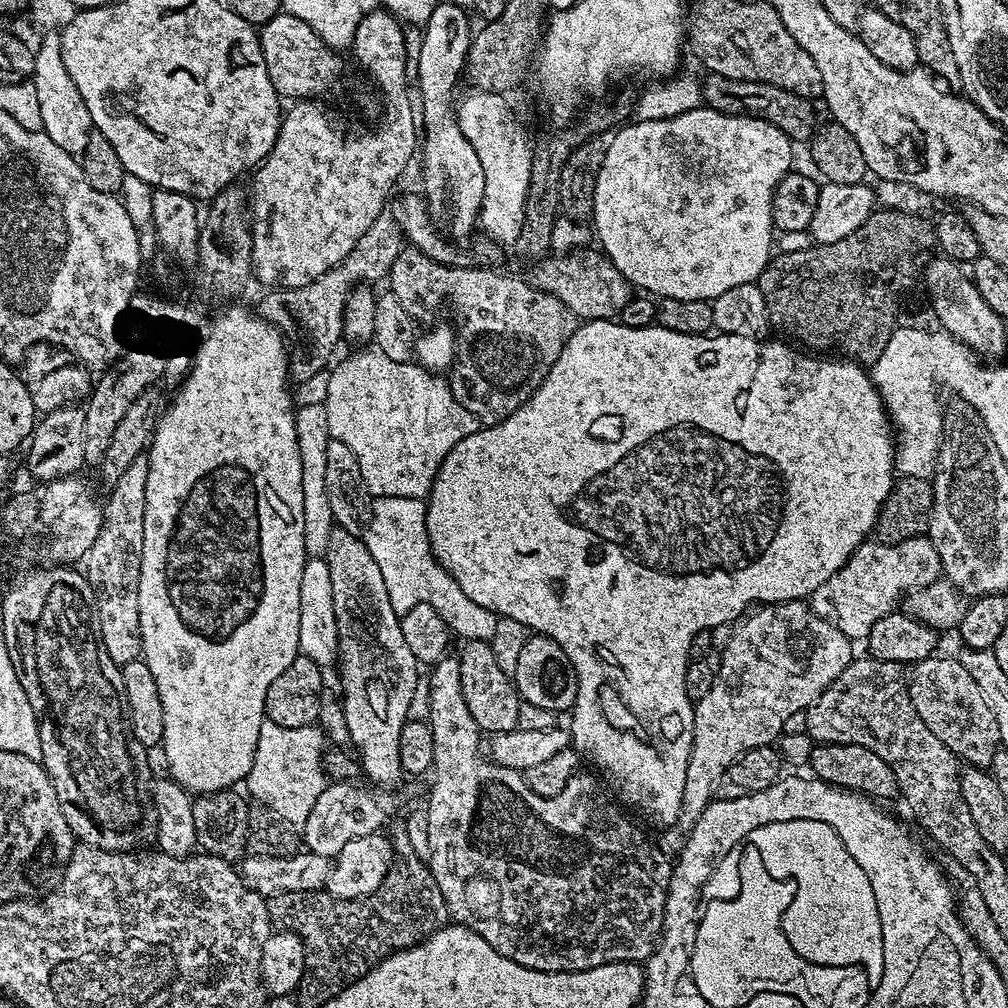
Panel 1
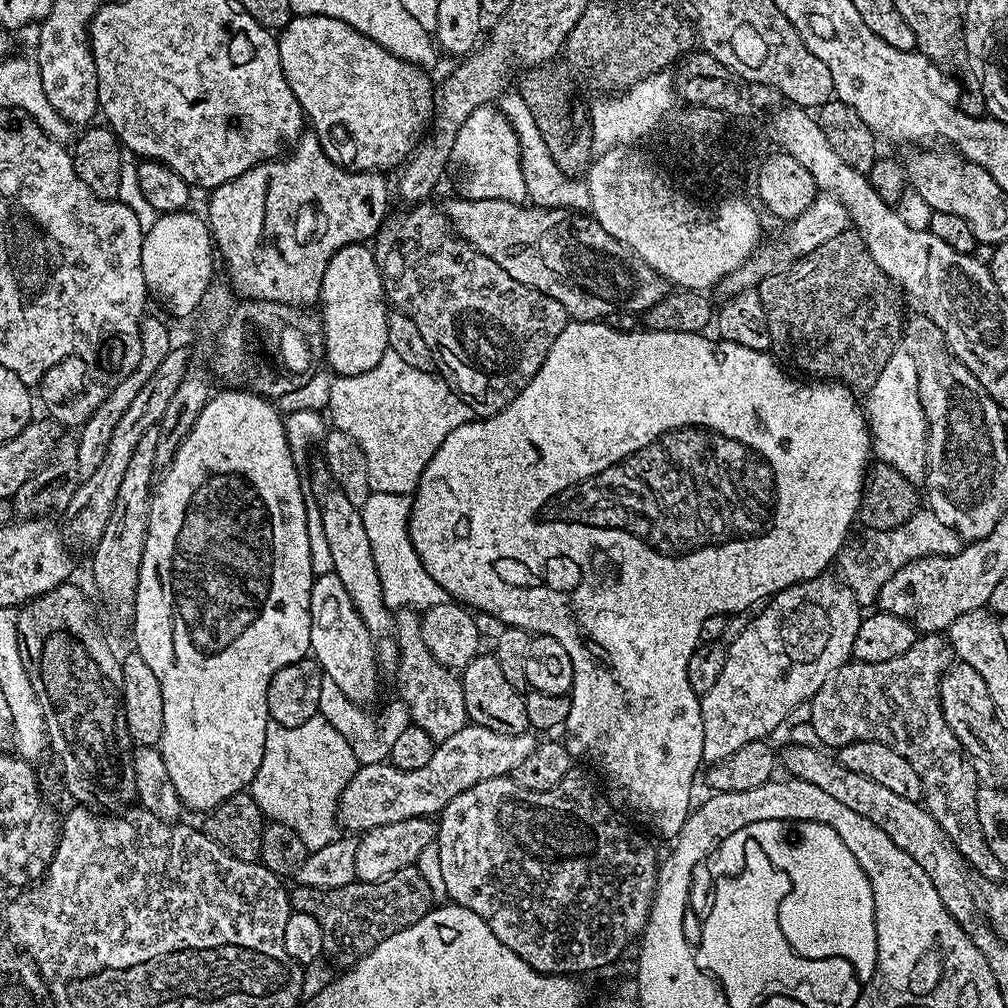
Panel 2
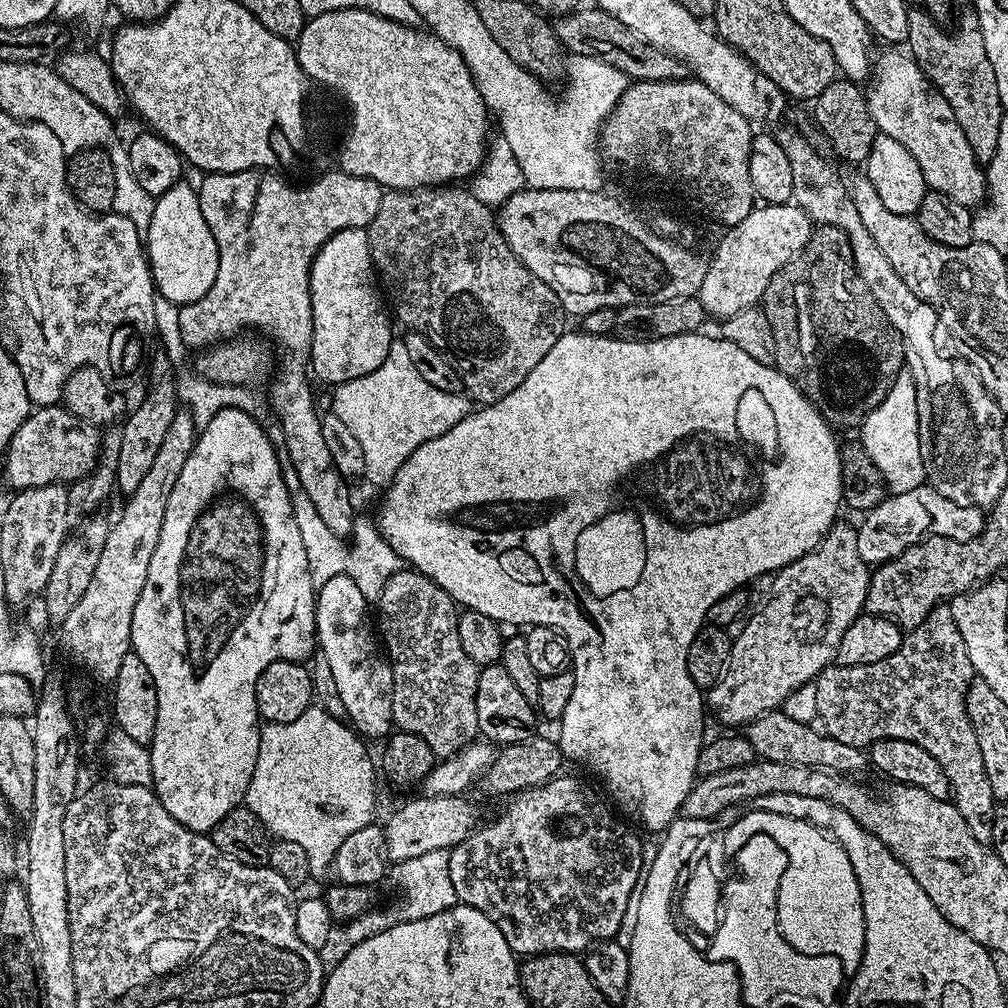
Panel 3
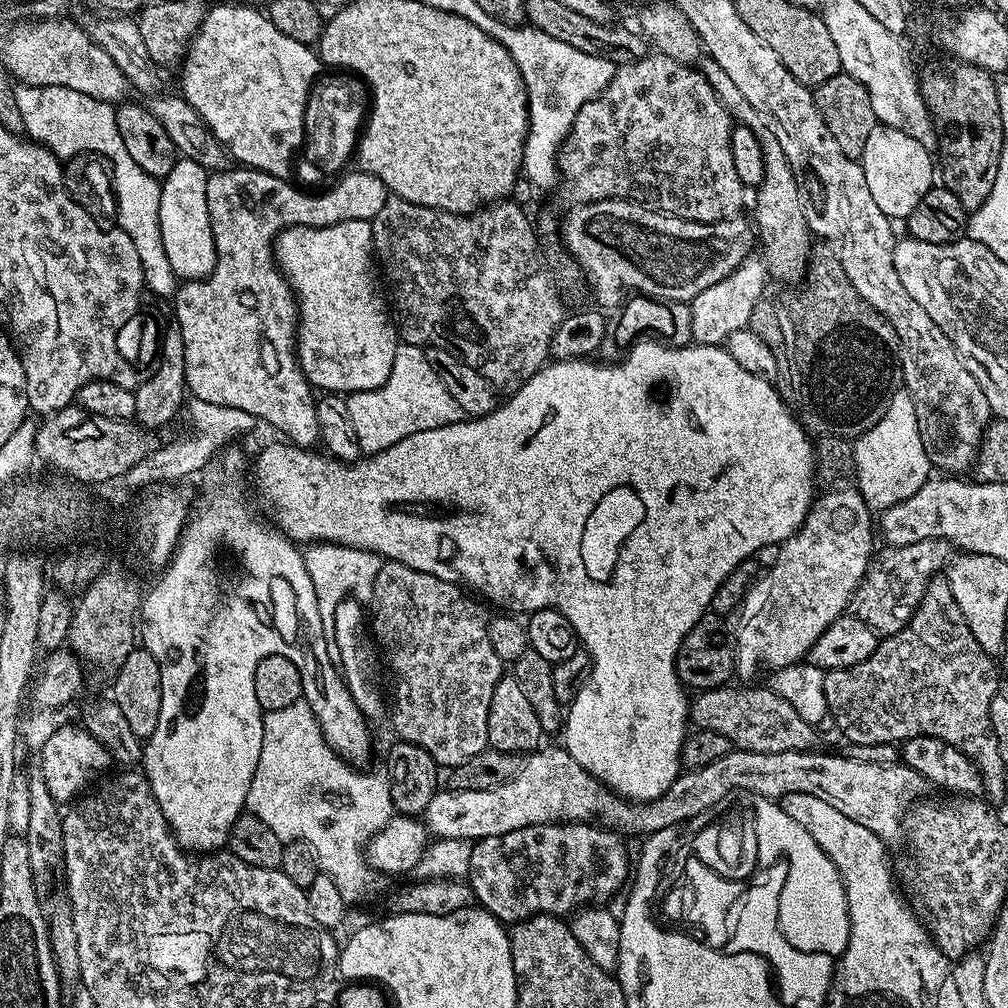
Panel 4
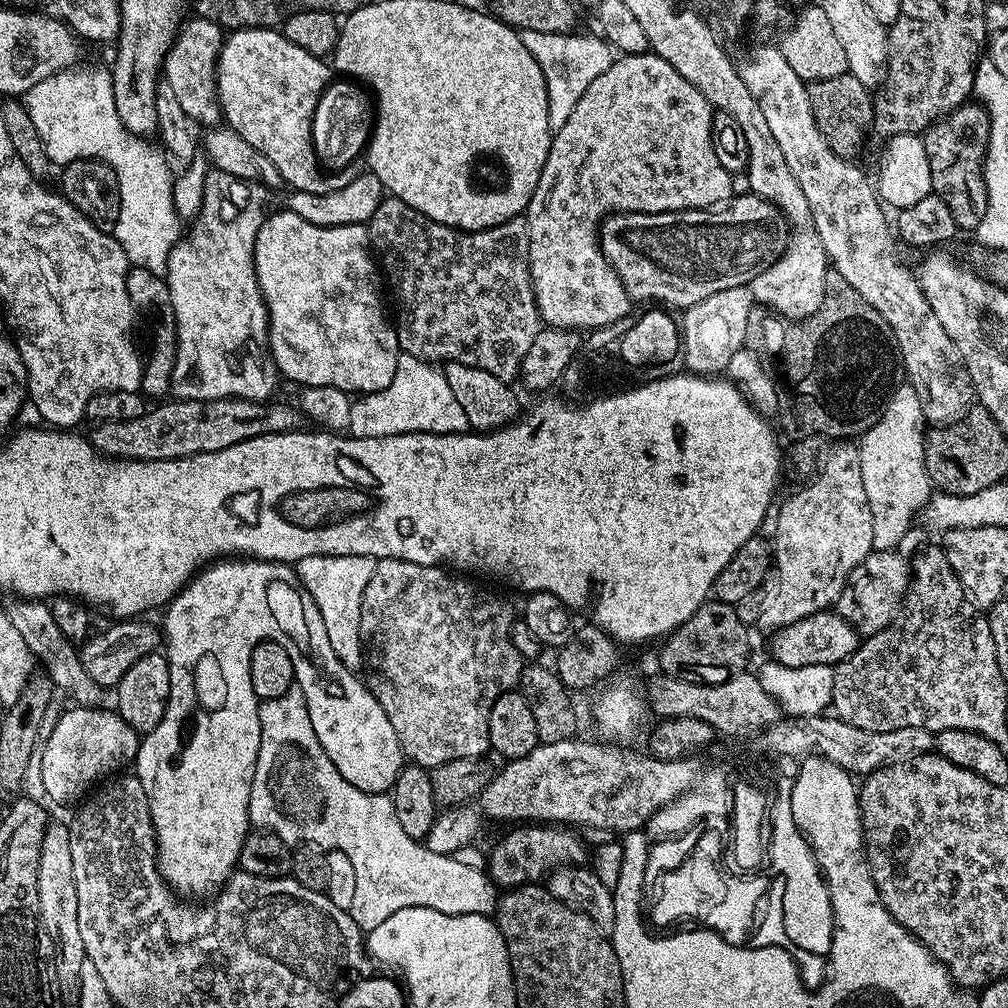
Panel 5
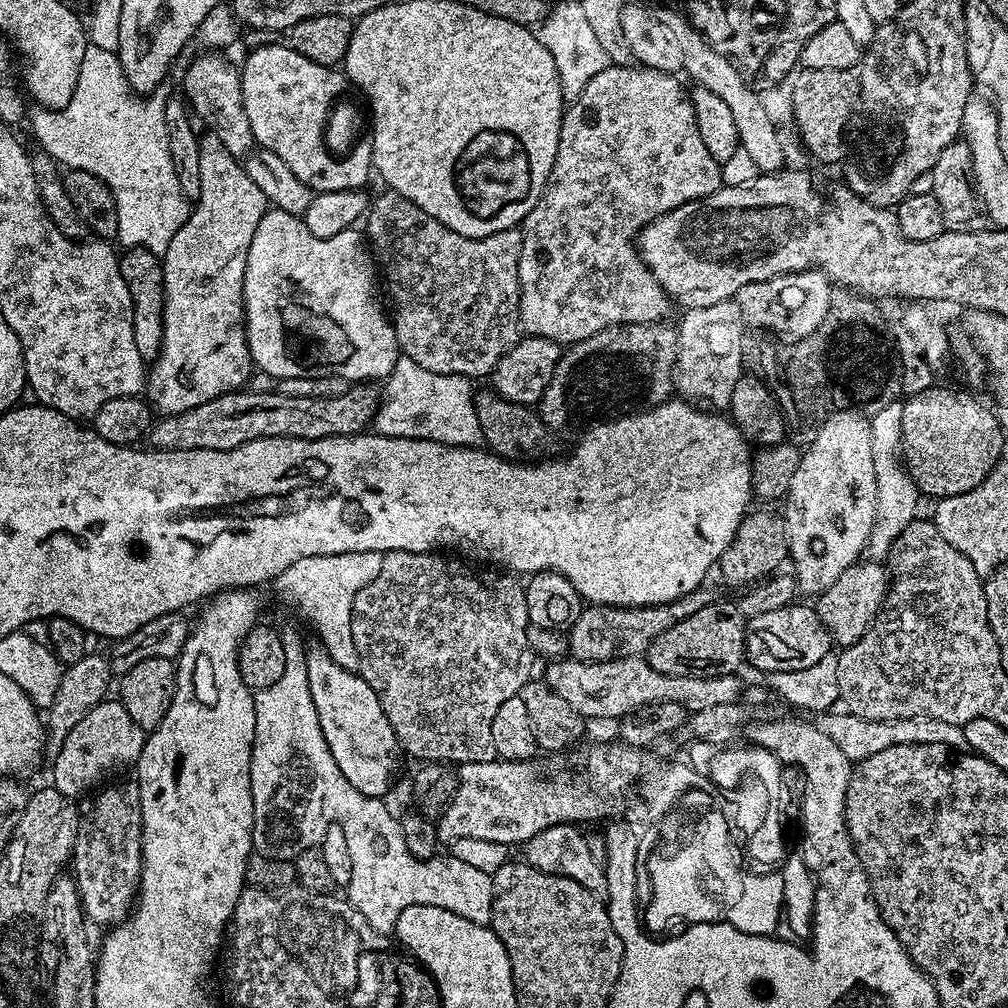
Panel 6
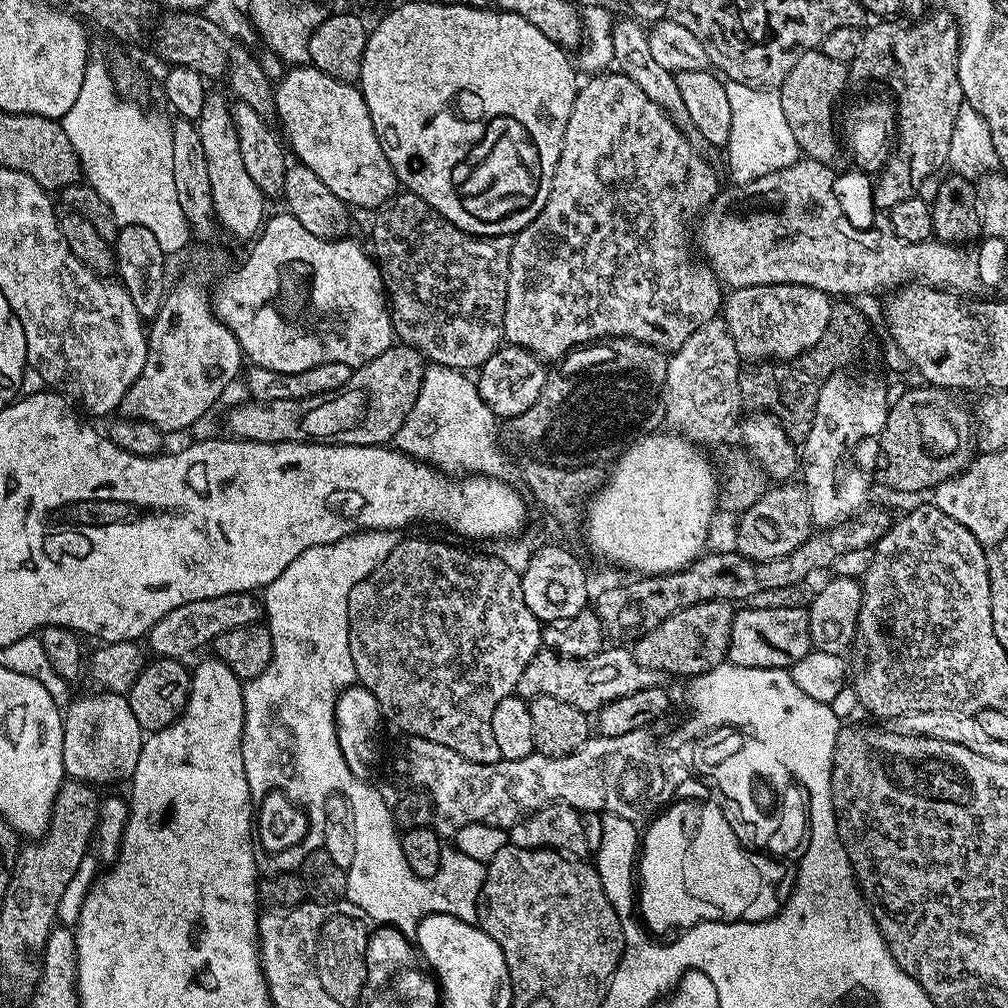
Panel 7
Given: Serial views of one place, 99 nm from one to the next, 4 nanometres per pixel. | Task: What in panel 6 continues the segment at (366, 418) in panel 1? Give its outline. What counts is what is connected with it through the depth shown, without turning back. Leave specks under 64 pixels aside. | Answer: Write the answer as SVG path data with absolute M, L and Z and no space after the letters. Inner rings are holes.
M402 354L396 360L392 373L386 377L387 384L370 425L375 435L442 442L459 448L481 443L473 381L469 377L431 372Z

